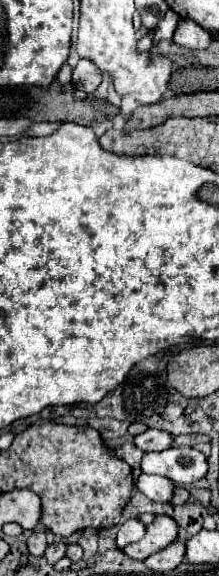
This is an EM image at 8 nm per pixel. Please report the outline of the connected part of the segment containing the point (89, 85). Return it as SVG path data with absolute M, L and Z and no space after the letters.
M80 60L74 68L74 76L72 76L72 84L86 92L87 97L92 97L96 88L102 82L102 72L100 68L96 68L90 60Z

